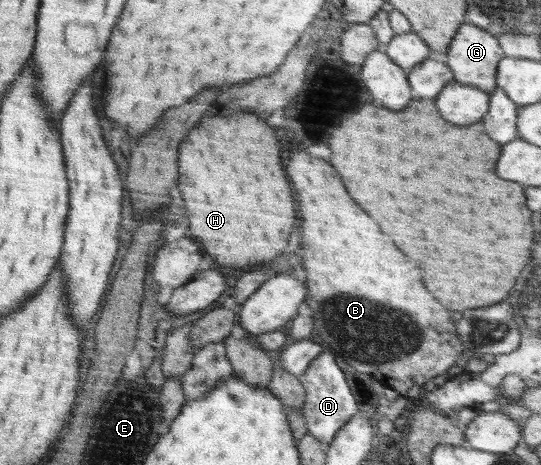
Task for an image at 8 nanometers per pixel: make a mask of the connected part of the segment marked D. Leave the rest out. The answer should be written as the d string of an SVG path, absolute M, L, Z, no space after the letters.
M323 351L318 354L307 367L307 370L298 377L306 392L305 402L302 406L302 414L306 420L306 435L320 441L321 444L329 446L335 439L340 428L358 413L357 401L347 384L345 373L342 371L340 362L335 362L333 354Z

